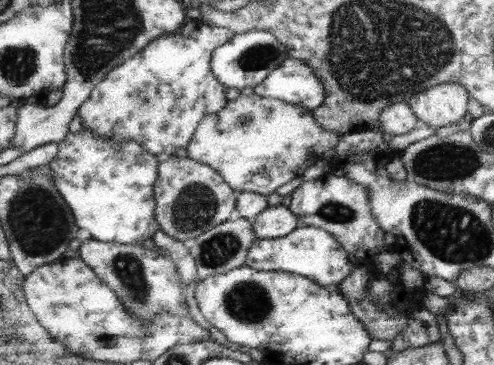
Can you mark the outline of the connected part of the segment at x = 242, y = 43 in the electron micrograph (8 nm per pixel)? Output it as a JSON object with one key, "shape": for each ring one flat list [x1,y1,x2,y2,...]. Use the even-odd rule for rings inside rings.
{"shape":[[254,30,242,34,236,34,233,39,214,51,211,65,214,75,218,77,220,83,228,88,248,88,253,89,262,84,271,72,280,68,280,64,289,57,288,47,272,32,264,30]]}

